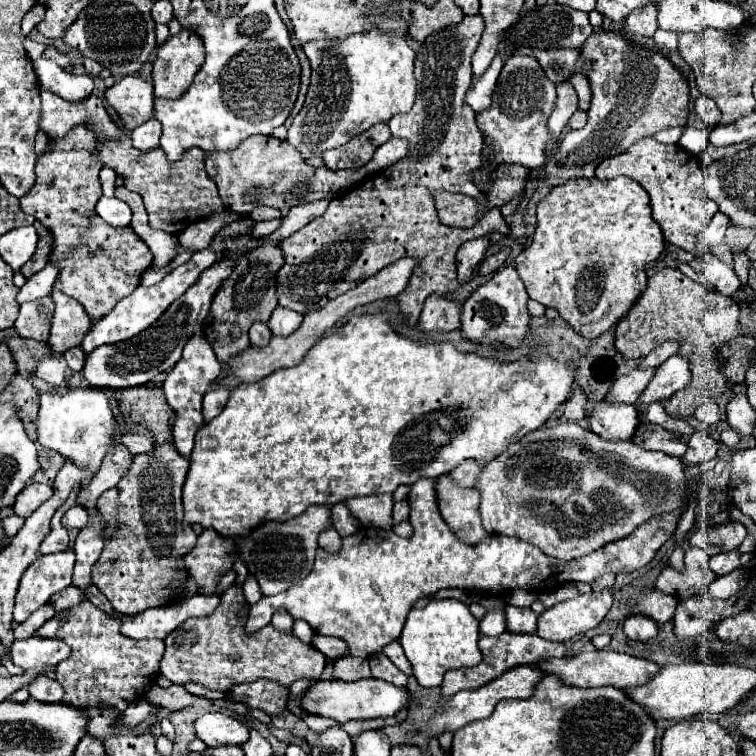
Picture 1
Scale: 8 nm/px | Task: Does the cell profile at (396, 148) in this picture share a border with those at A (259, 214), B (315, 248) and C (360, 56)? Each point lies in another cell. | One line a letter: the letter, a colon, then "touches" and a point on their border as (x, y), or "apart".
A: touches (266, 206)
B: touches (380, 171)
C: touches (295, 149)

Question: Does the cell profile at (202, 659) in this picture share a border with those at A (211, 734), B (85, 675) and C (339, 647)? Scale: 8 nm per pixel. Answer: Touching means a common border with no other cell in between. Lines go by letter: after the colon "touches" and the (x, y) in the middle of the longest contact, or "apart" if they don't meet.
A: apart
B: touches (162, 655)
C: touches (319, 650)

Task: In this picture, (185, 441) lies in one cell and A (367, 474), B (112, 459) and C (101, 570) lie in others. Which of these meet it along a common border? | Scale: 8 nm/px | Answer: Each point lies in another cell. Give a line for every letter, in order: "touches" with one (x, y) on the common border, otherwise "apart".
A: touches (194, 439)
B: apart
C: touches (179, 451)

